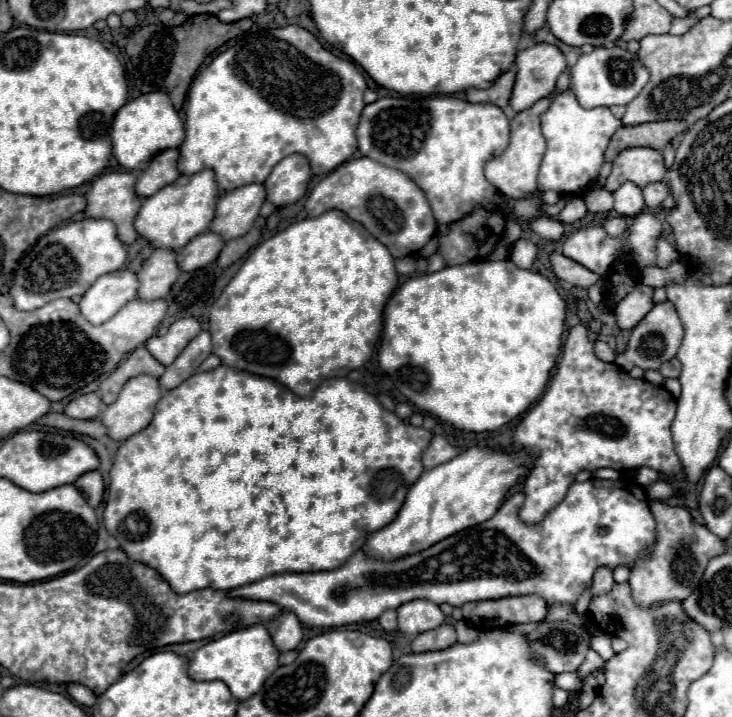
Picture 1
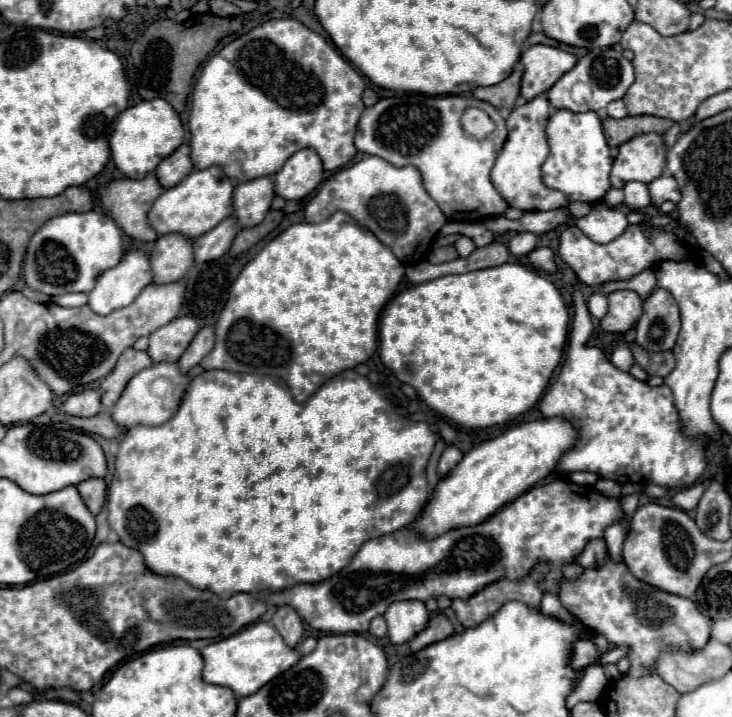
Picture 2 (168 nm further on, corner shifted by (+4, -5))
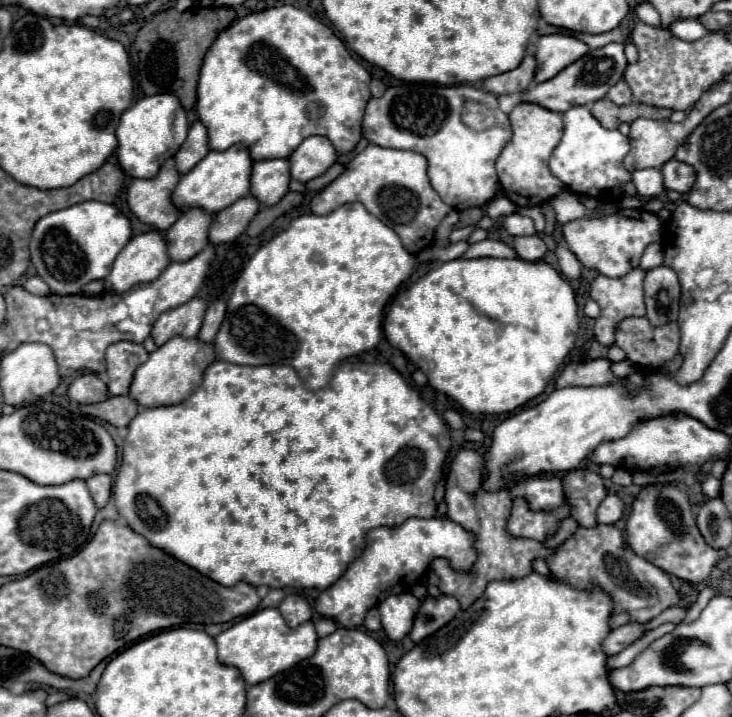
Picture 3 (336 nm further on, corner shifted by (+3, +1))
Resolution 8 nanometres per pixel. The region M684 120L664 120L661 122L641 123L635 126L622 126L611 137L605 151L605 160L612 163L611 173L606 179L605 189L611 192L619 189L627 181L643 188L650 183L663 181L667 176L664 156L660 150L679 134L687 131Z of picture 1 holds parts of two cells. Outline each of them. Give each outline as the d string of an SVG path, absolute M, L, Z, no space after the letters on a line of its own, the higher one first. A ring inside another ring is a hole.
M664 120L635 126L622 124L609 141L605 160L613 162L621 151L630 147L652 147L661 150L666 143L686 132L687 128L687 122L684 120Z
M630 147L621 151L612 163L605 189L611 192L627 181L643 188L650 183L663 181L667 176L664 156L652 147Z

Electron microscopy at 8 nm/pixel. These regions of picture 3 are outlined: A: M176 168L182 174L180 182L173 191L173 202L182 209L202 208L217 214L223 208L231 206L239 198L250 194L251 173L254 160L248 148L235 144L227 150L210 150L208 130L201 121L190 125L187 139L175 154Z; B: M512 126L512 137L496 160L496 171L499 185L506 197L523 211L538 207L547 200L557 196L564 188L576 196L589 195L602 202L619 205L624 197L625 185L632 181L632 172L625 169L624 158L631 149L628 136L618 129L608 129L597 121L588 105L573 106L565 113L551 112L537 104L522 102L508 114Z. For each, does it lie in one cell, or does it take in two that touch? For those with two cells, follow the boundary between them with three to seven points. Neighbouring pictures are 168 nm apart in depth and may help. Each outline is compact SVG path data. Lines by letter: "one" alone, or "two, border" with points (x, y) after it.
A: two, border (210, 151), (193, 167), (182, 174)
B: two, border (562, 113), (562, 136), (548, 157), (546, 165), (565, 187)

